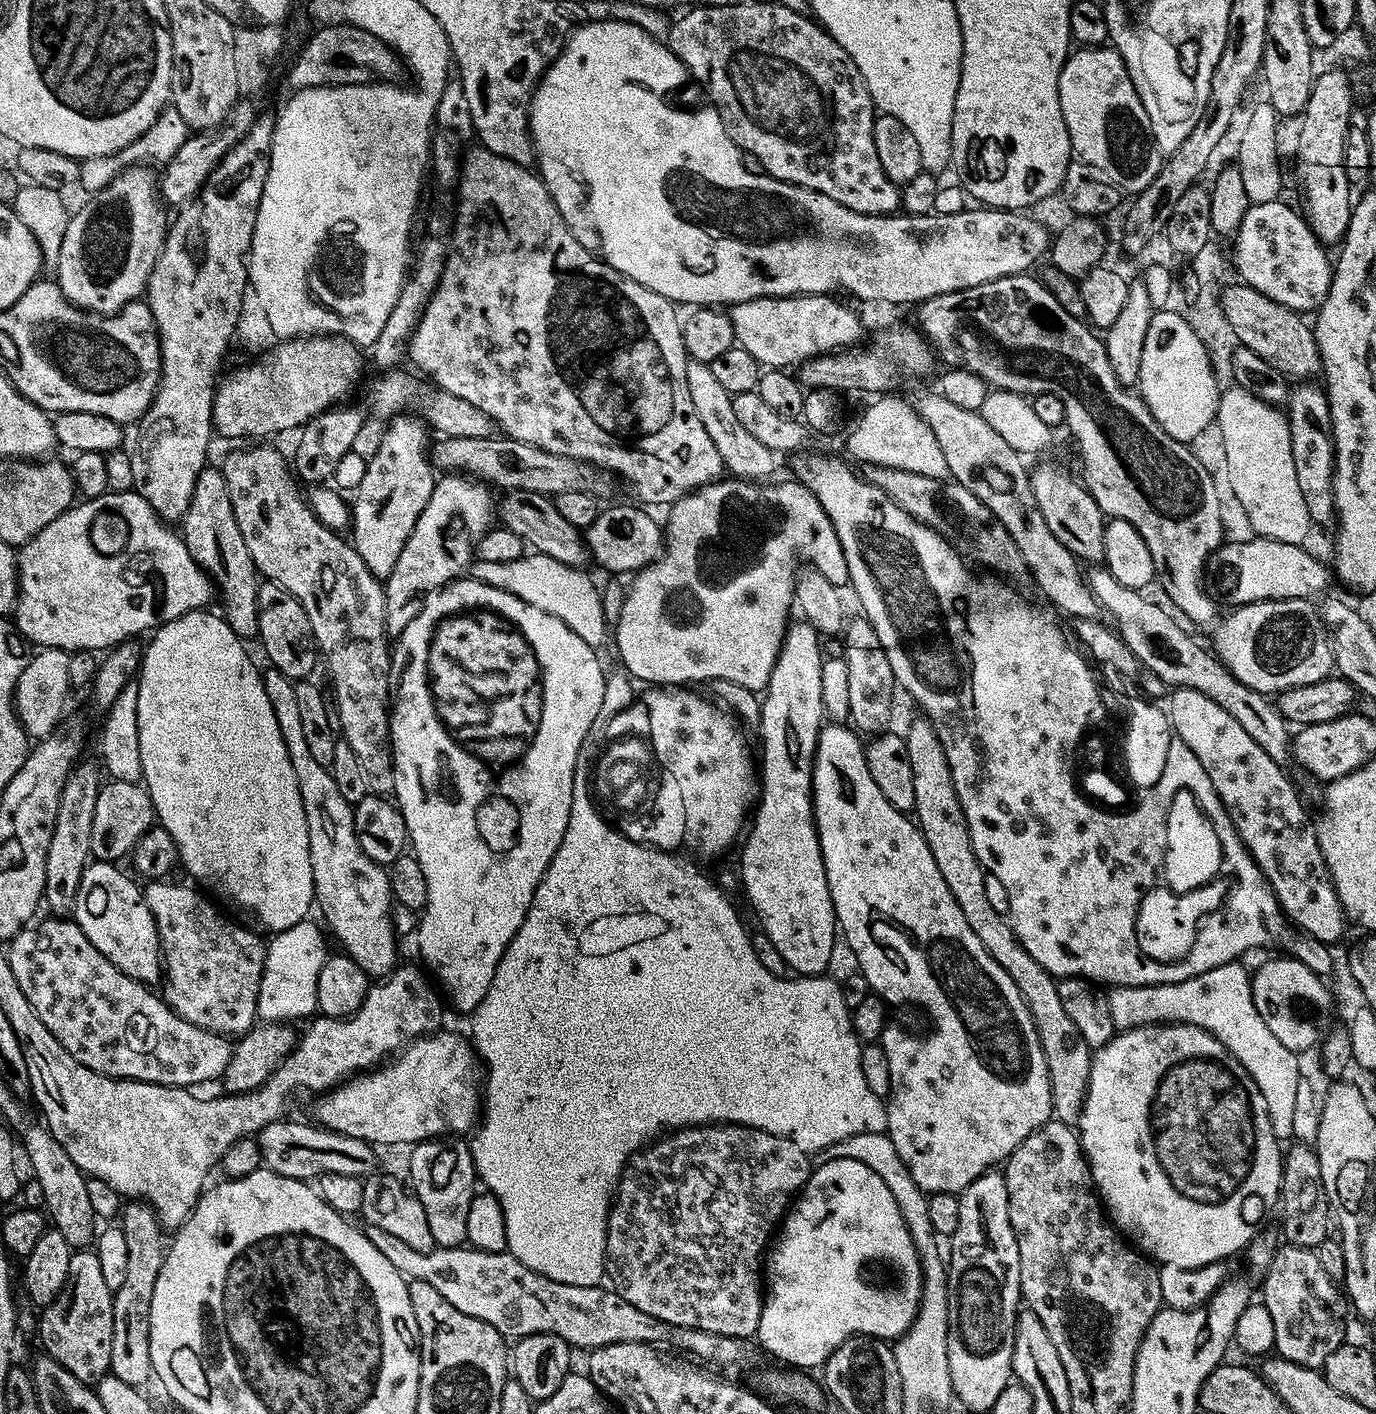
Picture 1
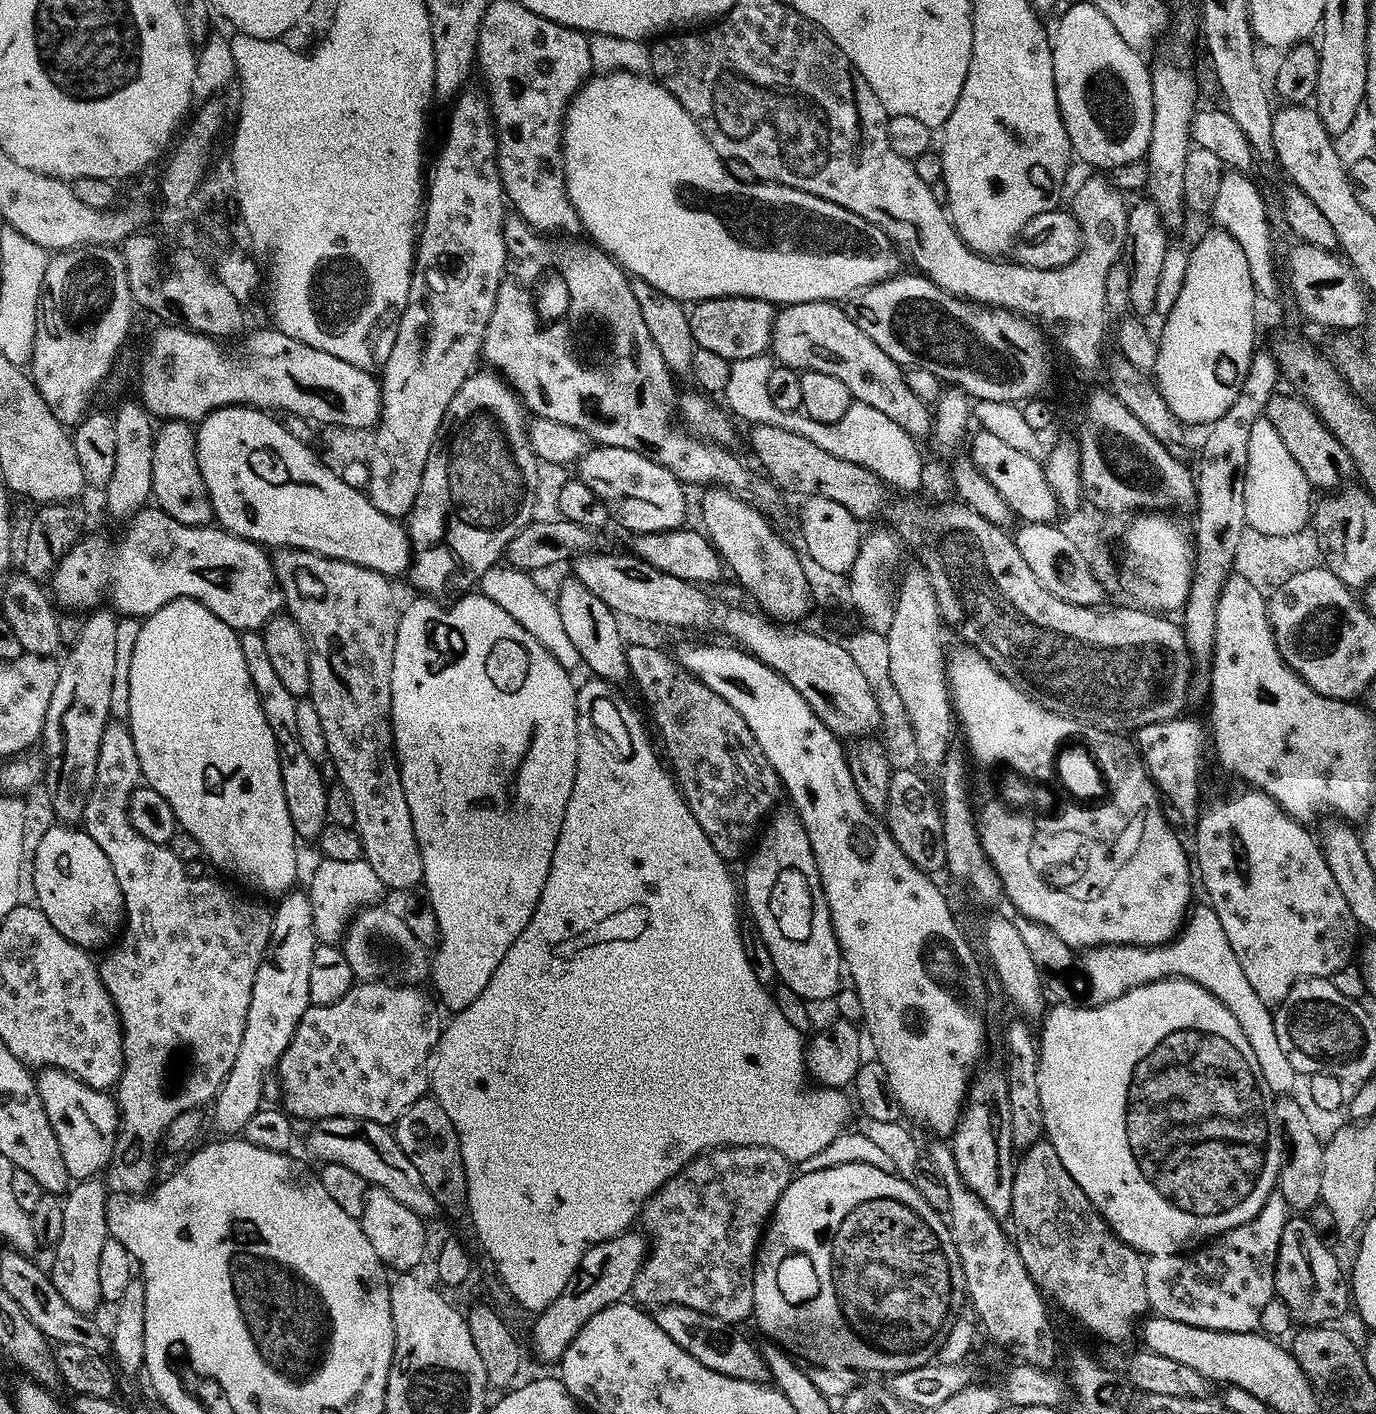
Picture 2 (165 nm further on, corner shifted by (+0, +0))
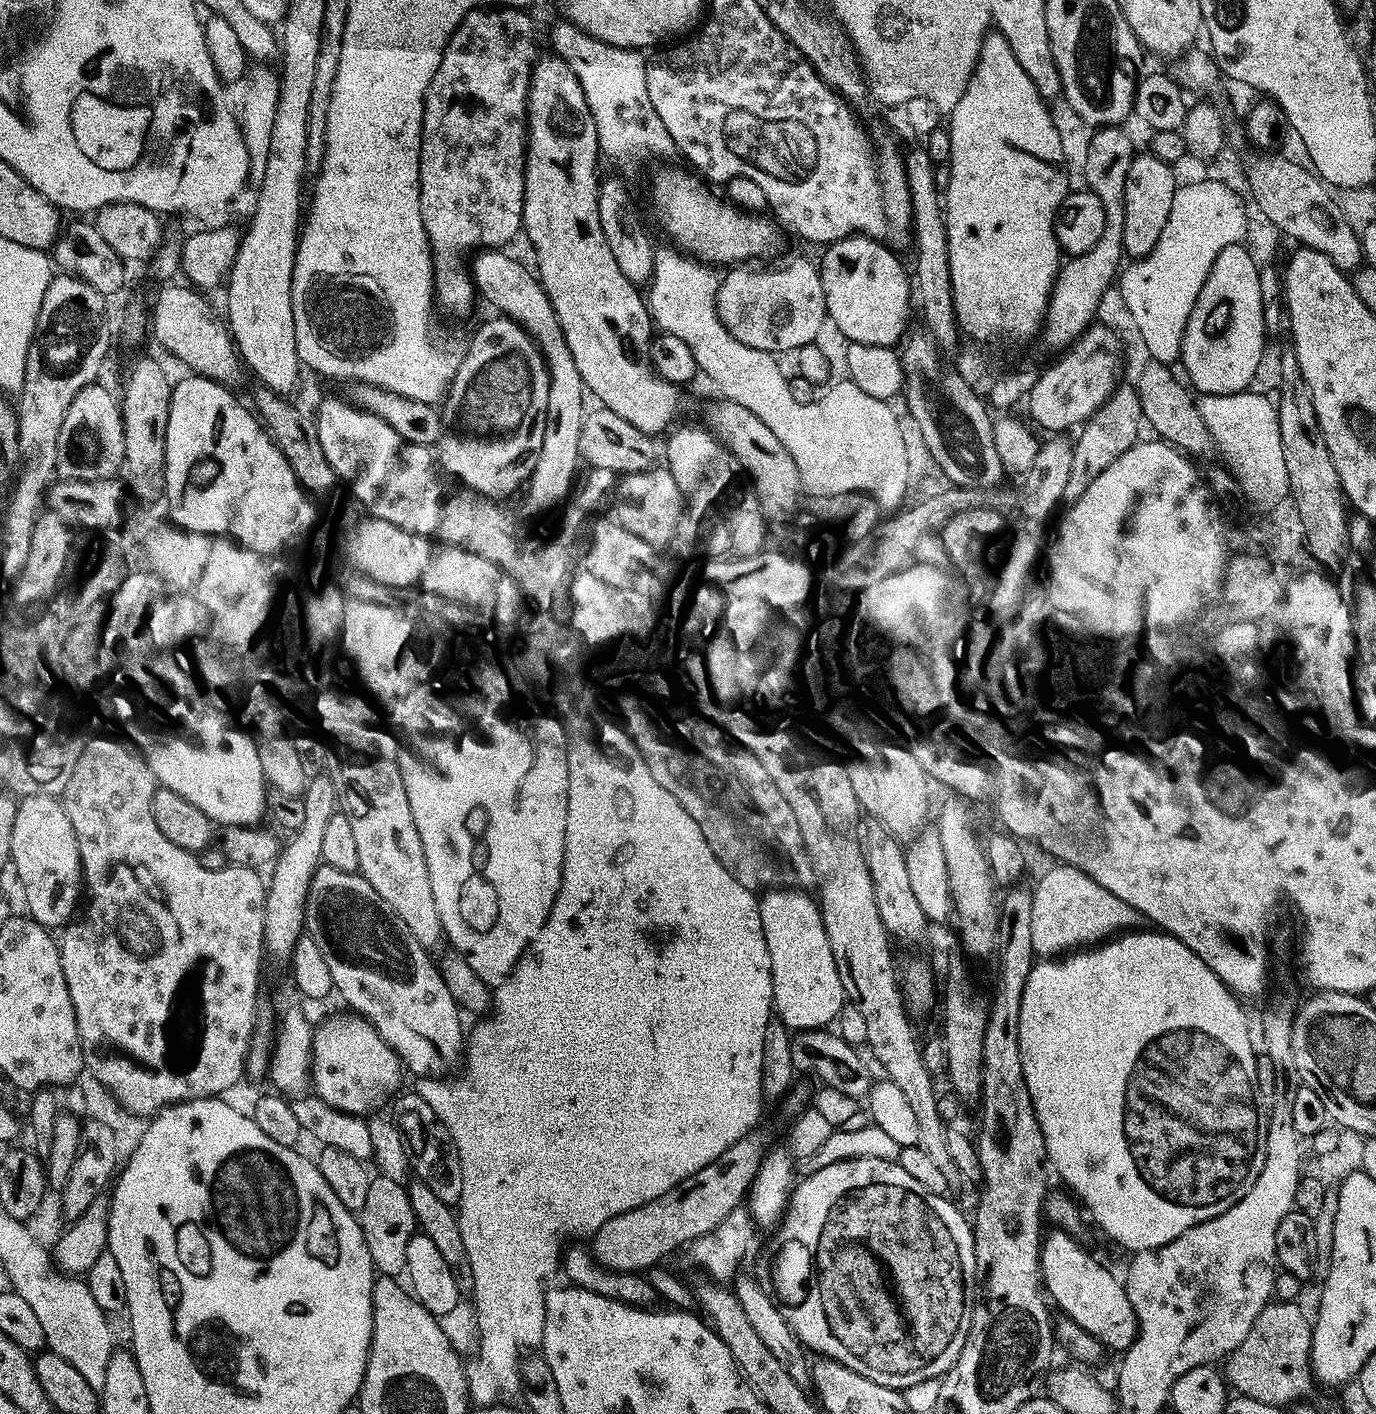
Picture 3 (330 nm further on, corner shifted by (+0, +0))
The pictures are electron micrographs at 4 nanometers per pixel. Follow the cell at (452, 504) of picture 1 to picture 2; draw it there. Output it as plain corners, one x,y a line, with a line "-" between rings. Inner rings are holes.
492,370
473,371
471,376
467,376
462,382
462,386
458,386
458,394
454,394
454,398
450,398
450,406
446,410
446,414
442,418
442,426
438,430
438,434
434,438
434,446
430,450
430,454
426,458
426,466
422,474
422,486
418,490
418,498
414,502
412,511
406,517
406,531
412,546
412,558
406,573
406,579
417,588
420,594
436,594
432,592
456,592
452,594
464,594
469,591
471,586
479,585
482,574
486,574
486,570
497,567
496,560
505,555
509,542
515,538
512,532
512,524
518,520
518,516
537,515
536,509
536,483
540,480
541,465
536,459
536,452
532,449
532,445
528,442
528,430
526,427
526,409
519,396
512,390
511,384
504,379
503,376

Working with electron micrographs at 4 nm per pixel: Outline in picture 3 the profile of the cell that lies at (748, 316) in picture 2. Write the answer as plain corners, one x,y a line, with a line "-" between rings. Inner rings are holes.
796,256
788,268
755,272
752,266
732,266
725,272
717,286
717,314
722,326
743,345
792,354
817,339
820,327
826,324
826,313
820,269
813,261

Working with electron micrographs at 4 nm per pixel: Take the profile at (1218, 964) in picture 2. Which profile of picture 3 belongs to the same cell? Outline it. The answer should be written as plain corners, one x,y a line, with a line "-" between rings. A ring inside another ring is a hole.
1056,862
1051,866
1053,868
1046,869
1032,888
1030,934
1037,957
1056,958
1069,950
1099,945
1125,930
1137,927
1137,912
1122,902
1122,898
1098,886
1094,878
1068,864

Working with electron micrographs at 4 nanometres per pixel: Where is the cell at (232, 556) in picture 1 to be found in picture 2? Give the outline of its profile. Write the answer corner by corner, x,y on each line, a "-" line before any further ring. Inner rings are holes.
164,420
159,425
154,442
154,478
152,495
155,507
160,508
179,524
195,528
213,523
212,503
196,461
194,428
186,420

